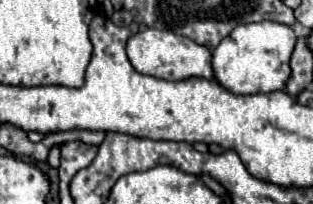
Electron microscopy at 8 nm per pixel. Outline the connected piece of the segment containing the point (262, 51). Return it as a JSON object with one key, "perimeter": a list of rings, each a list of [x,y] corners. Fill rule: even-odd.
{"perimeter":[[[275,21],[247,23],[239,25],[225,37],[211,53],[213,79],[235,95],[251,95],[251,93],[271,93],[285,89],[289,79],[289,57],[295,49],[297,37],[289,25]]]}

